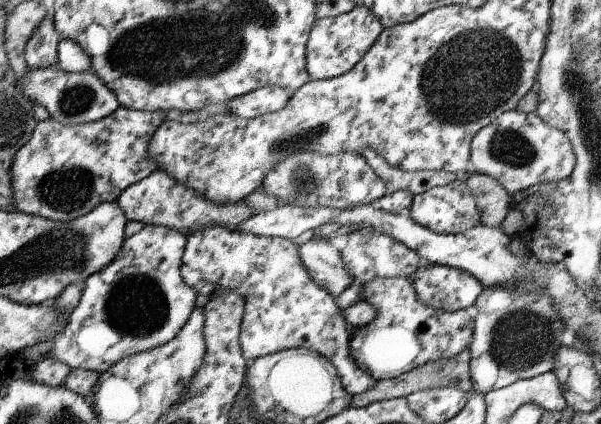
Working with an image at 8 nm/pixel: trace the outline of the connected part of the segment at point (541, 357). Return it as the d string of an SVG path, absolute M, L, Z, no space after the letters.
M516 287L484 289L474 305L477 308L474 318L474 332L470 341L470 379L475 393L486 395L495 388L513 384L521 379L530 379L551 371L554 356L562 344L565 331L564 322L554 311L551 297L537 291L517 291Z

